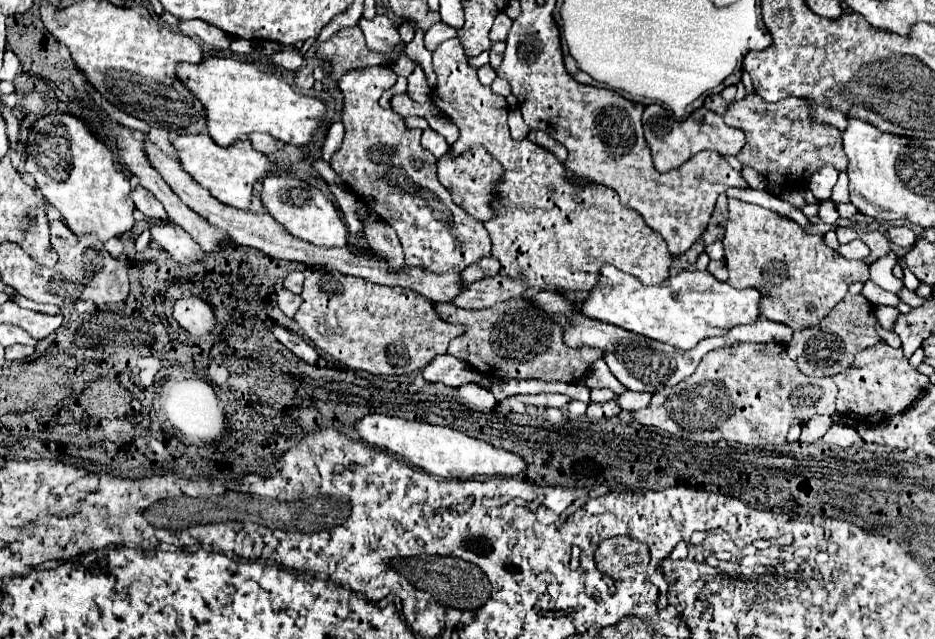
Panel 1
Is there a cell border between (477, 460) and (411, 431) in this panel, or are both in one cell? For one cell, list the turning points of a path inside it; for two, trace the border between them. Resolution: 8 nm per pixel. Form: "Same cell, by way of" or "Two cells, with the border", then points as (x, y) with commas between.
Same cell, by way of (443, 447)

